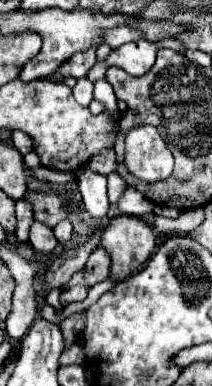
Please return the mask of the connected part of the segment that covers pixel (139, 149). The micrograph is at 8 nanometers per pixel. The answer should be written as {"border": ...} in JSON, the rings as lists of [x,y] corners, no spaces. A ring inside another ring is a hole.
{"border":[[[139,125],[125,138],[124,164],[129,172],[142,181],[162,181],[174,169],[174,157],[152,125]]]}

